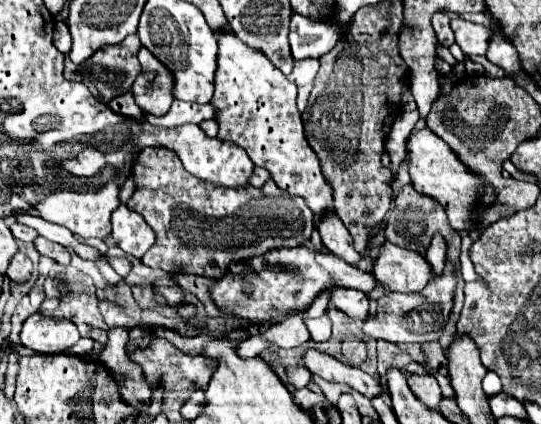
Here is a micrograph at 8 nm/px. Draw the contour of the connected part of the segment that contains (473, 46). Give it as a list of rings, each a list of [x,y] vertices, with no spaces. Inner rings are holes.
[[[453,18],[451,30],[455,32],[455,42],[465,56],[483,56],[487,50],[487,38],[491,38],[491,34],[495,32],[495,28],[473,24],[463,18]]]

